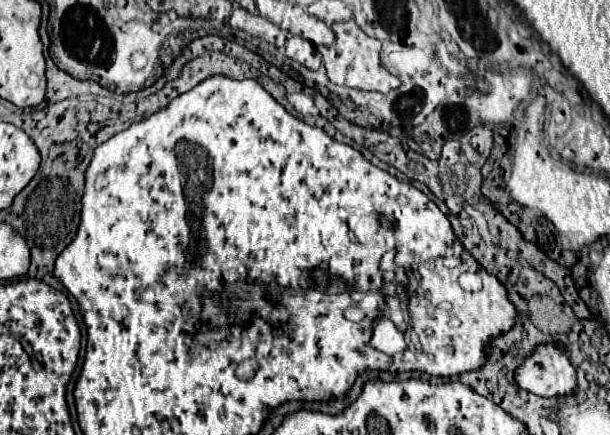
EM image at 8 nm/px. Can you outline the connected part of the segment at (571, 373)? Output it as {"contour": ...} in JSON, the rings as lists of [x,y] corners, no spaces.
{"contour":[[[560,341],[540,343],[522,359],[515,380],[516,385],[528,393],[540,397],[562,397],[576,389],[576,369]]]}

